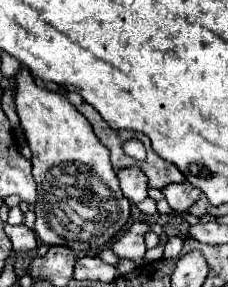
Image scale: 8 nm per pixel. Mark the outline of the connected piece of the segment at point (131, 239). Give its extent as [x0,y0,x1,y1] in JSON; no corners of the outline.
[112,222,148,266]

